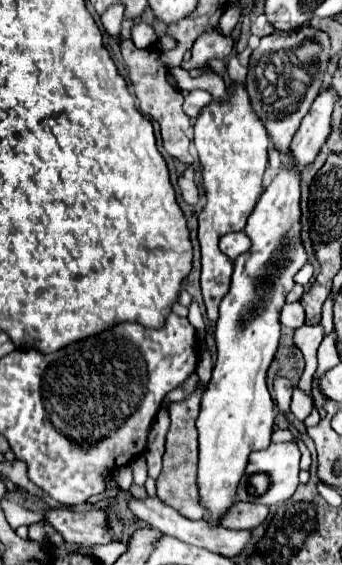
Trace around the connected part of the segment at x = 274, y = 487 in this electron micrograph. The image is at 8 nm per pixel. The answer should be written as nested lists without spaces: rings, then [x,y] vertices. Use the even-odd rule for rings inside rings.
[[[295,442],[269,444],[265,450],[251,452],[243,482],[239,484],[239,500],[273,506],[291,498],[299,486],[299,458],[301,452]],[[257,472],[265,472],[271,480],[271,486],[263,496],[255,496],[251,492],[249,478]]]

